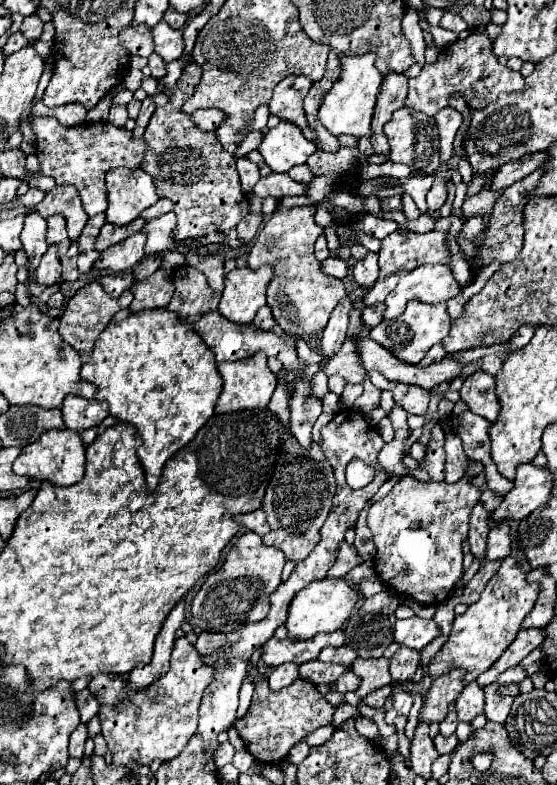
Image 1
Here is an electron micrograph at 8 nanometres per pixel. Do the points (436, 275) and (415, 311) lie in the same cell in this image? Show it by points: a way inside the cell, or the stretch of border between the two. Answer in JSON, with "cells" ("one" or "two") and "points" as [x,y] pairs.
{"cells":"two","points":[[383,319],[395,320],[404,313],[408,302],[412,300],[420,300],[420,302],[425,303],[447,302]]}

